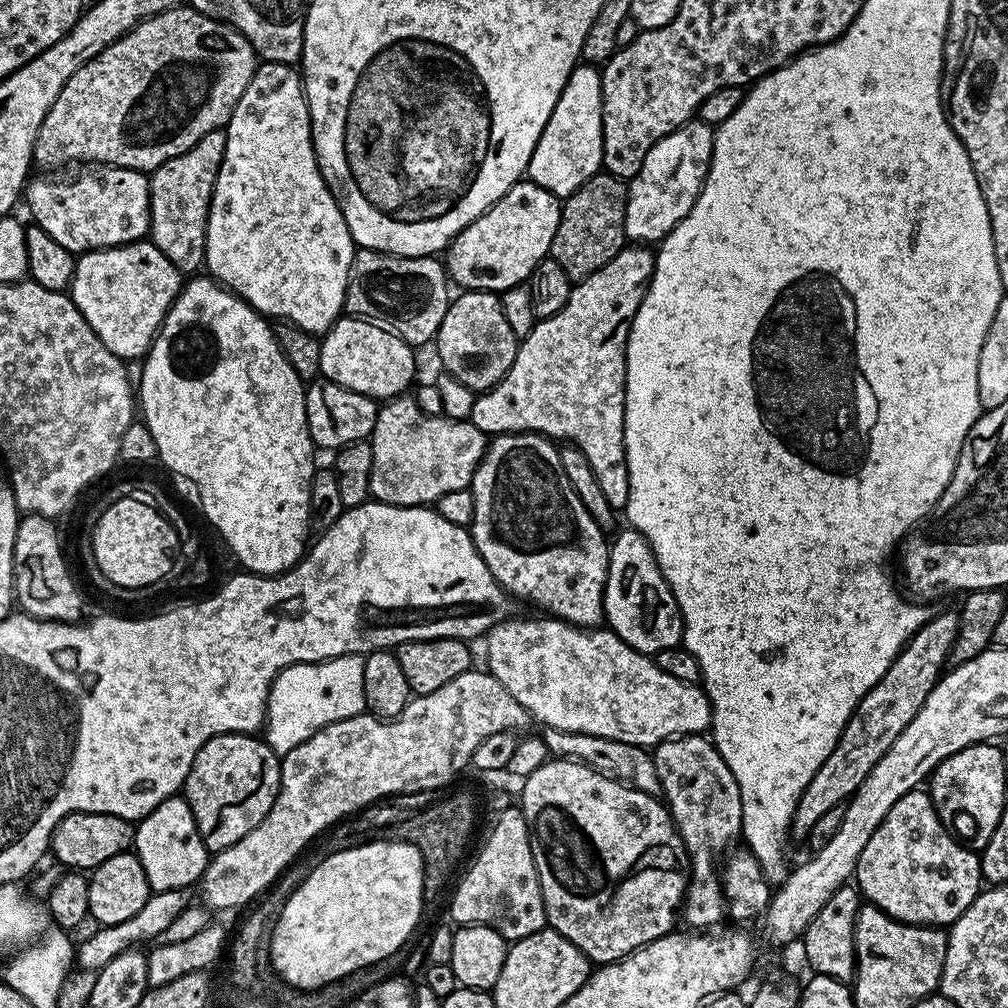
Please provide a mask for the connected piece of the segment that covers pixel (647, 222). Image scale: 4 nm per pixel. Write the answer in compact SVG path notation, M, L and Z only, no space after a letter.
M693 118L650 146L642 170L628 184L624 235L629 241L659 242L679 220L686 218L708 176L715 137L713 125Z

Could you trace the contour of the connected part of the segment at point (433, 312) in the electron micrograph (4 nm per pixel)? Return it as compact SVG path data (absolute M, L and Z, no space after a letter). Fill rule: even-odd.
M357 251L352 260L344 312L385 328L410 345L431 345L450 303L450 284L441 261L439 264L436 260L432 256L390 256L386 252Z

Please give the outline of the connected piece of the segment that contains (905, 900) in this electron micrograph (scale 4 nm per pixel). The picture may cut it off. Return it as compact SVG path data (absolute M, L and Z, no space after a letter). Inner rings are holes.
M917 790L898 798L886 814L886 818L874 830L866 850L856 863L854 883L861 897L875 908L881 908L887 916L900 920L903 924L925 926L951 926L968 909L982 891L980 857L971 848L965 848L940 821L940 815L932 804L927 791Z

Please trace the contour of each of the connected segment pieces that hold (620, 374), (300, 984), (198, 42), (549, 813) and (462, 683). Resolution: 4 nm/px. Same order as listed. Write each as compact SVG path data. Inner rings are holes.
M625 246L621 248L617 256L610 258L610 262L606 262L606 266L602 266L602 270L590 274L590 278L579 281L579 283L573 287L566 306L562 306L562 310L558 314L537 319L534 330L530 330L530 334L525 340L519 341L516 357L507 374L503 376L496 385L488 389L487 392L482 392L477 395L476 401L474 402L474 410L470 417L470 423L474 426L478 426L478 430L482 430L485 434L536 432L539 436L546 436L553 442L567 442L574 445L578 450L582 450L582 454L586 454L586 462L590 462L590 466L602 486L602 494L606 494L606 502L610 502L610 506L613 510L627 509L628 499L630 498L630 474L628 473L626 450L624 449L626 350L628 349L628 331L632 329L632 320L636 316L638 306L642 306L644 295L648 289L648 282L652 279L652 271L656 265L656 252L648 248L651 247Z
M386 839L347 847L342 849L341 852L334 853L333 856L326 857L309 876L307 873L301 879L292 897L284 904L280 921L274 926L272 945L270 946L272 970L290 988L315 990L327 984L332 984L335 980L343 980L351 972L357 972L359 968L368 968L372 964L378 963L379 960L385 960L390 954L401 951L405 947L403 944L407 942L408 935L415 930L416 923L420 920L420 911L424 908L426 893L424 891L424 863L422 862L422 854L418 854L416 846L408 844L406 841Z
M181 6L159 12L157 16L151 16L141 24L136 24L122 39L114 42L106 50L102 50L102 54L98 54L90 62L83 64L66 82L66 86L62 86L58 98L54 98L54 106L46 114L42 126L36 132L36 141L32 147L32 159L35 167L60 168L63 164L74 163L75 160L89 160L92 164L104 164L100 166L139 168L145 174L151 173L163 166L170 158L190 150L190 146L194 146L194 142L198 142L198 138L219 128L224 128L232 116L238 98L242 98L250 78L256 73L257 67L258 57L256 51L252 49L252 43L232 25L225 24L222 20L211 20L209 16L203 16L191 6Z
M559 758L549 759L548 763L538 766L529 776L523 777L524 789L518 792L518 807L524 814L524 821L530 834L530 850L534 854L534 866L538 870L542 898L548 915L547 927L553 928L562 938L574 942L578 950L582 950L589 961L597 965L612 964L621 960L624 956L631 956L635 948L649 944L660 936L666 936L673 931L675 920L681 911L684 902L684 893L688 890L688 878L690 865L688 852L667 807L656 796L648 796L645 792L639 792L633 788L627 788L625 784L614 782L594 770L590 770L584 764L577 764L574 760L561 760Z
M470 670L466 674L458 674L458 678L454 678L454 682L446 682L446 686L442 686L439 690L434 690L434 694L413 695L411 699L409 699L406 707L402 710L402 714L391 718L381 718L371 714L342 718L338 722L330 722L322 730L318 730L313 736L306 738L306 742L294 746L294 750L290 750L281 759L280 789L274 798L274 806L270 806L270 814L266 814L266 818L262 818L262 822L258 822L258 826L254 826L254 830L250 830L250 834L246 834L246 838L234 842L234 846L215 853L215 855L209 859L208 869L204 872L198 884L198 889L200 888L201 894L204 895L205 901L203 900L203 903L212 910L215 910L215 908L240 908L243 904L248 903L248 905L251 905L257 897L267 893L268 889L280 879L285 869L295 861L292 859L294 859L319 832L326 831L331 824L338 823L343 816L348 816L351 812L356 812L359 808L364 808L367 804L372 804L375 800L382 799L383 796L392 796L395 792L420 792L423 788L440 788L443 784L450 783L464 767L466 769L469 767L474 750L482 742L486 742L486 738L490 738L490 734L516 732L517 730L521 730L520 728L524 728L527 724L530 724L528 711L522 706L522 702L518 702L518 698L514 698L514 694L506 691L498 682L498 678L494 678L492 673L487 670L481 670L481 672L476 671L477 670Z

